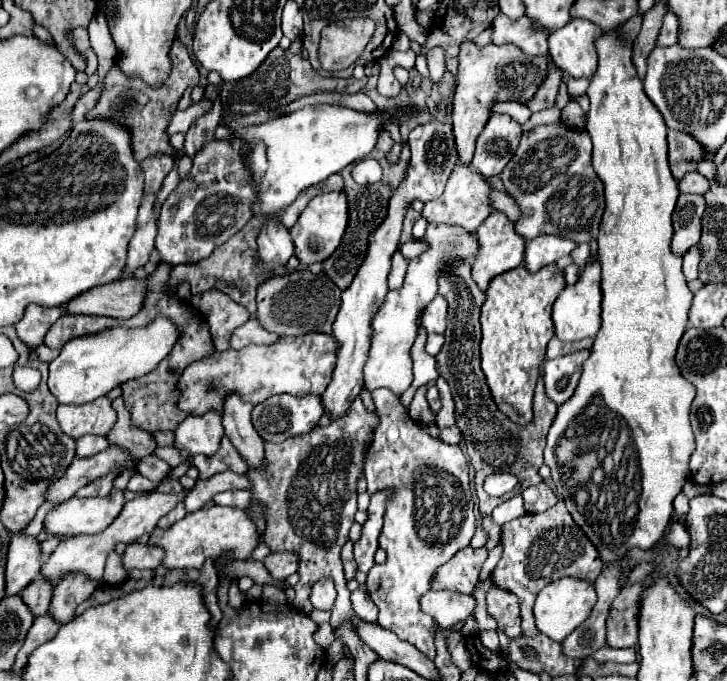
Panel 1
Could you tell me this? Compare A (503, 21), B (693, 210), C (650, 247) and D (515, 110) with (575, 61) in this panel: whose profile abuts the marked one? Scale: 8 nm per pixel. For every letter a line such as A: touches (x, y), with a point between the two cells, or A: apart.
A: touches (548, 44)
B: apart
C: touches (597, 55)
D: apart

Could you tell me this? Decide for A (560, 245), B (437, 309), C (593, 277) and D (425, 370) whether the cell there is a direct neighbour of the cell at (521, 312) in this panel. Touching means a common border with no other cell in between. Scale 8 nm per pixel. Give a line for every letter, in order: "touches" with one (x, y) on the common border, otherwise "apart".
A: touches (538, 269)
B: apart
C: touches (551, 310)
D: apart

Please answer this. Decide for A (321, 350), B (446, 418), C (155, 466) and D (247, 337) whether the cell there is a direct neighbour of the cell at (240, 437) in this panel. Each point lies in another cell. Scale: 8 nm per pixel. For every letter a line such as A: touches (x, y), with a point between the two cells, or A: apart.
A: touches (239, 395)
B: apart
C: apart
D: apart

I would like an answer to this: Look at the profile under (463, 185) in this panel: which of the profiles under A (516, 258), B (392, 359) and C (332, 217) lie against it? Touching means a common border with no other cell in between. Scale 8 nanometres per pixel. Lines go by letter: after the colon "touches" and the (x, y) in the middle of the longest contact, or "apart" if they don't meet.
A: touches (483, 221)
B: touches (452, 224)
C: apart

